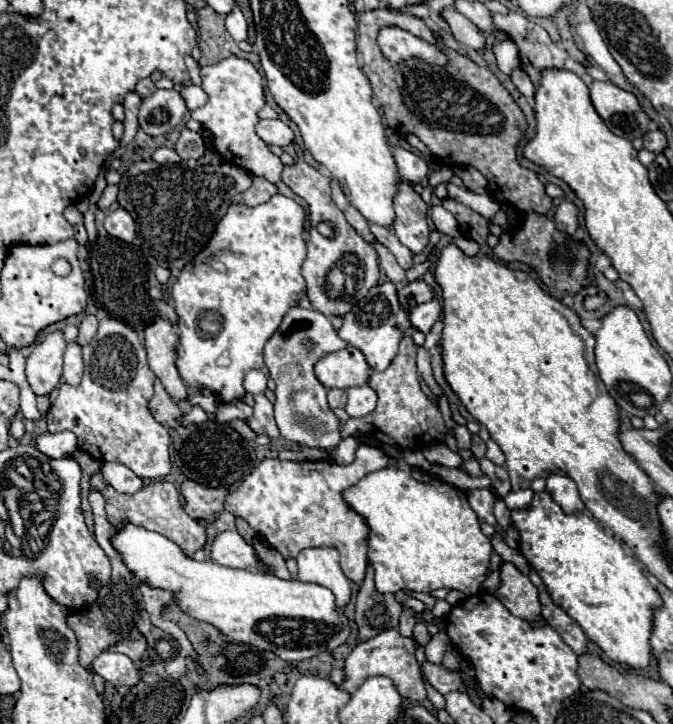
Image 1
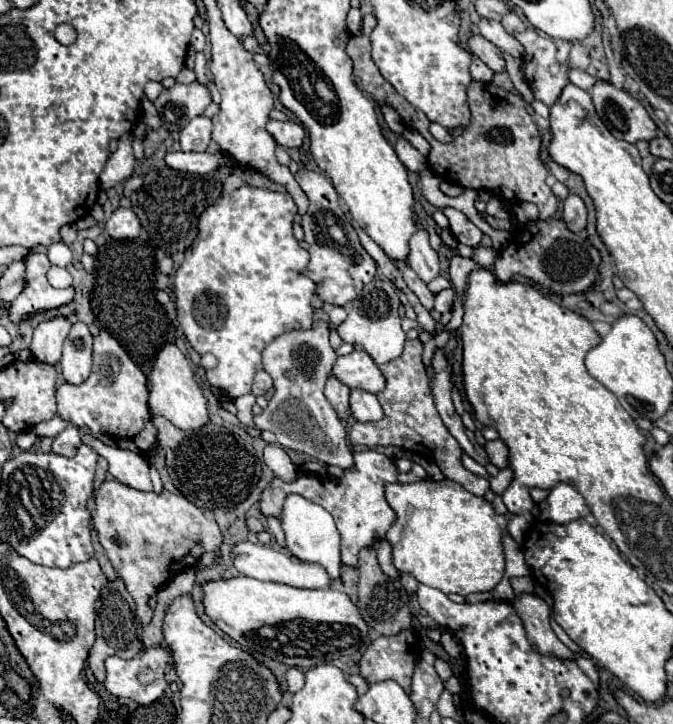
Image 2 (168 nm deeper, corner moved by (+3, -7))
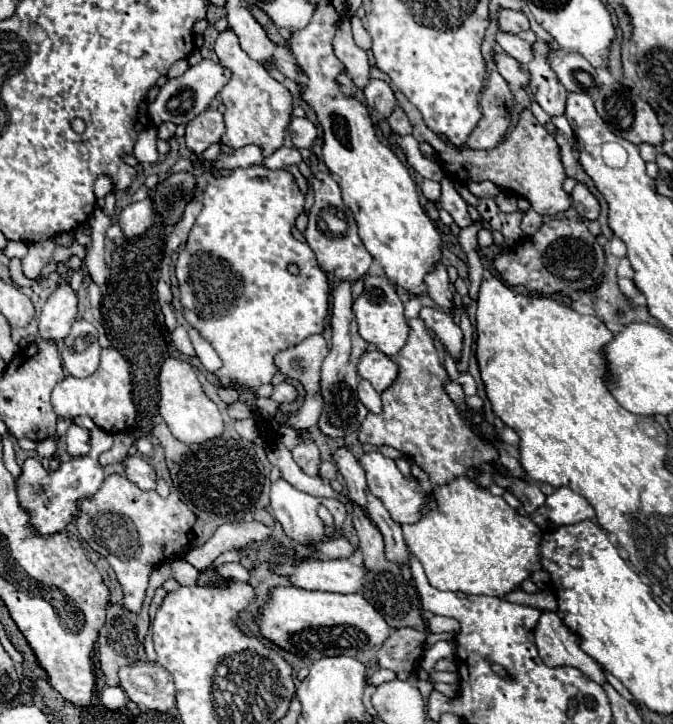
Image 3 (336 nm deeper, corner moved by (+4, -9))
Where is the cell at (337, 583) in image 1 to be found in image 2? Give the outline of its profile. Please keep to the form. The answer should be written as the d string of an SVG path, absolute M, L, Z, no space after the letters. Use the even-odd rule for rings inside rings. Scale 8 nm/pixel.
M287 494L283 512L281 512L281 526L285 532L285 542L291 554L299 560L311 560L317 564L323 564L335 580L339 580L339 566L341 566L341 556L339 556L339 532L335 526L333 516L319 504L303 498L301 494Z

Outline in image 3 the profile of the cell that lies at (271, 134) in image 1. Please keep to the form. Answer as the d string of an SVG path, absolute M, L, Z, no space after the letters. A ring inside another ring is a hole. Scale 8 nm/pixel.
M292 118L290 124L288 124L288 132L290 132L290 138L292 138L292 144L300 150L300 148L310 148L312 142L316 140L316 126L306 120L306 118Z

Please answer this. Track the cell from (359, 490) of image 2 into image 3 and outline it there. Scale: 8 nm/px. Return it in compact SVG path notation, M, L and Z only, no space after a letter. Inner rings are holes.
M368 452L360 458L360 464L366 472L366 482L368 482L368 490L386 506L386 510L390 512L390 516L394 518L394 522L402 524L414 524L420 518L420 508L426 504L428 500L428 492L424 492L424 488L418 484L416 478L404 478L400 474L400 470L396 468L396 462L382 456L380 452Z

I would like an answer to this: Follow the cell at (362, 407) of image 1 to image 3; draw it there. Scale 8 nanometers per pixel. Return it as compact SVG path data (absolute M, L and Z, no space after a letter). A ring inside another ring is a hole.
M360 380L358 384L358 398L360 402L374 414L382 412L382 402L380 402L380 394L372 388L372 384L368 380Z

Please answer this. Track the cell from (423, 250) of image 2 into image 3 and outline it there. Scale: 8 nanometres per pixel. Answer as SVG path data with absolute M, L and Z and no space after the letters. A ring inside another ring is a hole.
M442 262L434 264L430 274L424 278L426 282L426 294L440 306L440 308L450 308L452 306L452 286L448 282L448 272Z

